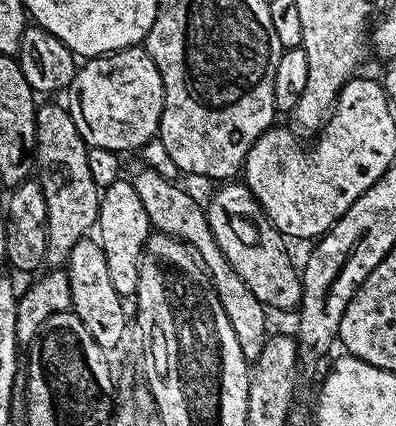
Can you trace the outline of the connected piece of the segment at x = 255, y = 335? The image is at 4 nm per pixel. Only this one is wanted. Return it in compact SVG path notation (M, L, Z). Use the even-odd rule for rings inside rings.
M143 167L140 170L140 173L133 177L133 184L141 198L141 204L145 206L145 215L149 215L152 230L176 237L198 257L199 264L207 270L207 275L211 278L211 286L217 291L217 299L221 299L221 307L225 307L229 327L233 327L233 335L237 335L241 351L246 355L248 362L254 363L261 355L261 347L265 347L269 336L269 309L257 300L240 275L237 275L226 261L210 229L206 208L202 204L199 206L181 186L174 185L176 182L172 178L161 176L155 169Z

